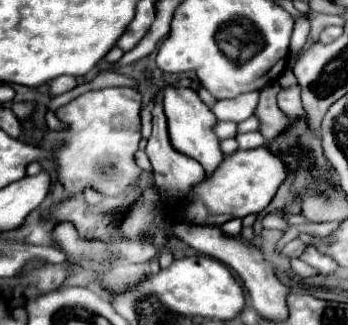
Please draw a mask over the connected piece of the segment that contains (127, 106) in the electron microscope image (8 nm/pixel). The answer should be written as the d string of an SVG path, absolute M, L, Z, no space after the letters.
M106 87L82 93L56 111L58 119L70 123L70 131L46 131L42 149L54 151L58 161L58 183L54 199L66 199L86 185L102 195L118 195L140 175L134 153L140 143L140 93L132 87Z

